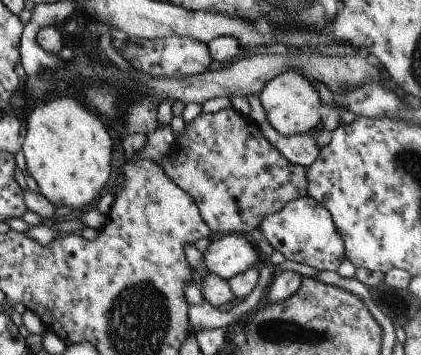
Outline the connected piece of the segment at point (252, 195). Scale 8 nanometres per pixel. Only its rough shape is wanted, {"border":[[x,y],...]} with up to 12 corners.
{"border":[[201,112],[161,158],[214,237],[308,196],[254,119]]}

